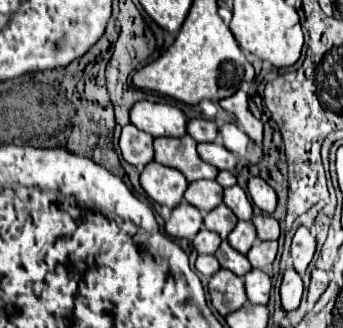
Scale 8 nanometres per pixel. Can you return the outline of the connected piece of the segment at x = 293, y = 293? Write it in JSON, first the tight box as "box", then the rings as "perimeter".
{"box":[281,267,303,311],"perimeter":[[[287,267],[285,275],[283,275],[283,283],[281,283],[281,305],[283,305],[283,309],[285,311],[297,309],[301,303],[301,295],[303,295],[303,279],[293,267]]]}

